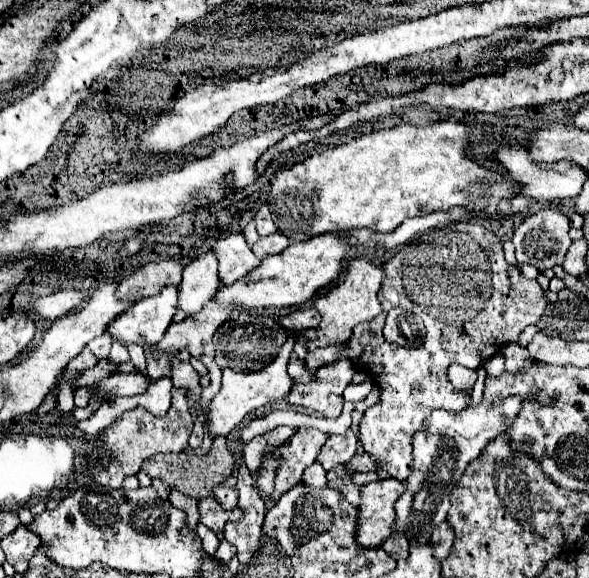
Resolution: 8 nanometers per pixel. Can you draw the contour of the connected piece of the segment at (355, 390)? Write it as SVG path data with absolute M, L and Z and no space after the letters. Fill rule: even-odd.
M366 381L359 384L350 384L344 390L344 400L353 403L361 401L369 395L369 391L371 391L371 389L373 389L373 383L371 383L371 381Z

